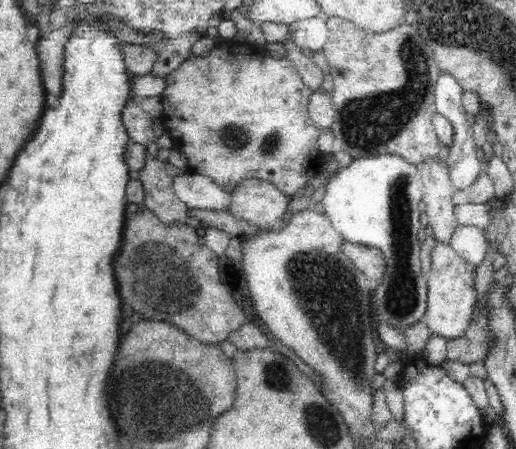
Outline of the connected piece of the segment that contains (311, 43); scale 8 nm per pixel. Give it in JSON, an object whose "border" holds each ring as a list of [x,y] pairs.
{"border":[[[312,17],[289,25],[289,38],[300,48],[322,51],[328,38],[325,17]]]}

